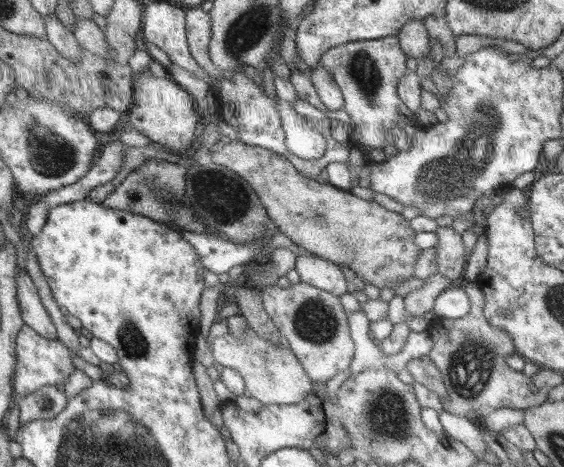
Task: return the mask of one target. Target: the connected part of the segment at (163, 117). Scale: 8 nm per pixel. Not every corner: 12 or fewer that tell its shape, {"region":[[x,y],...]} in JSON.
{"region":[[147,70],[124,119],[173,153],[198,139],[195,99]]}

